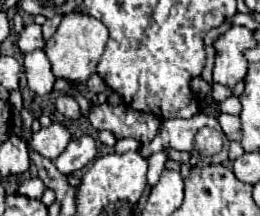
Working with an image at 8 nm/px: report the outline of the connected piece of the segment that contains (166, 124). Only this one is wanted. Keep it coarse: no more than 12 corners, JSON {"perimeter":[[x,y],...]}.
{"perimeter":[[208,114],[164,120],[154,138],[141,144],[148,158],[164,148],[194,154],[194,134],[204,128],[220,130]]}

